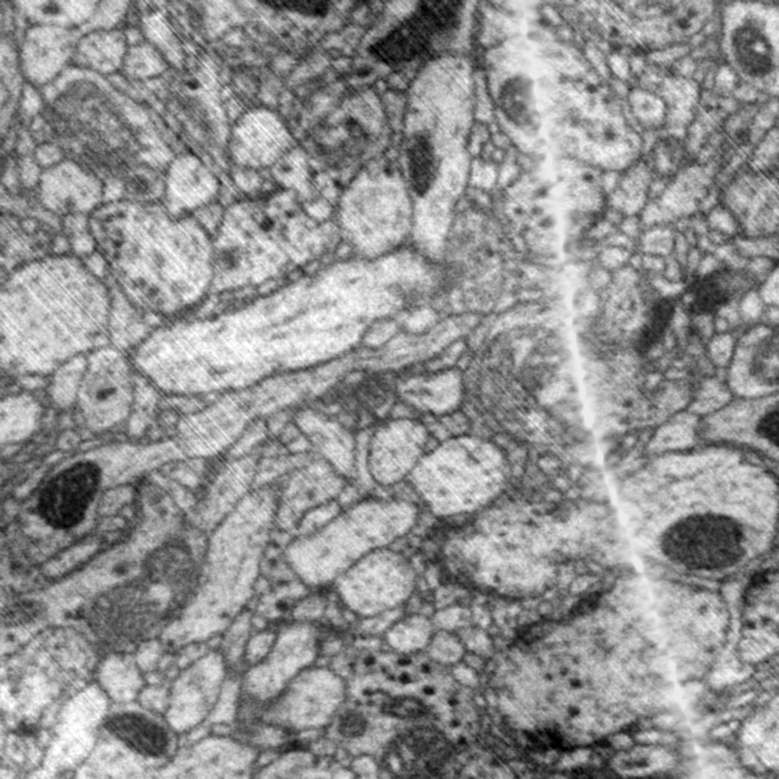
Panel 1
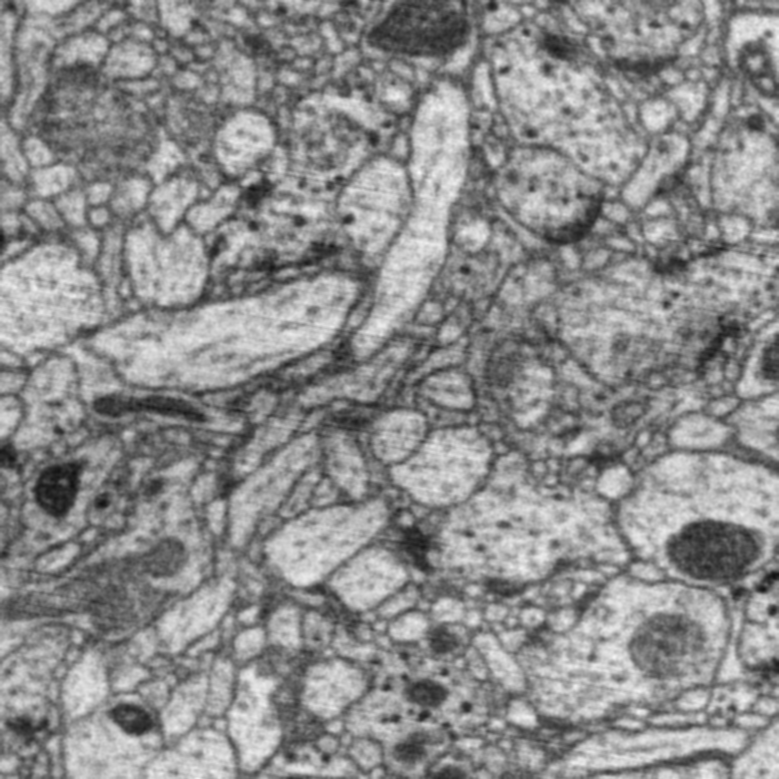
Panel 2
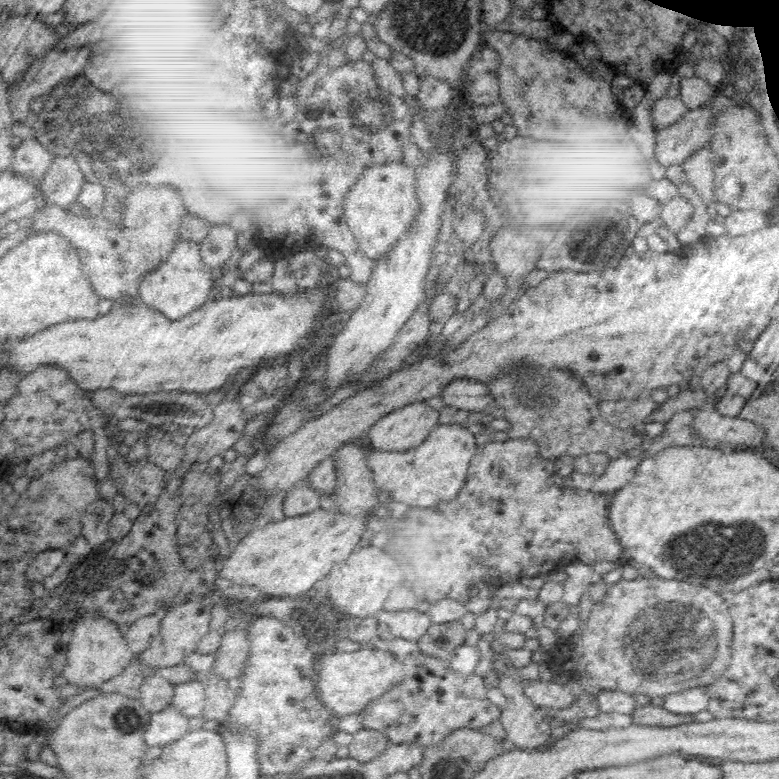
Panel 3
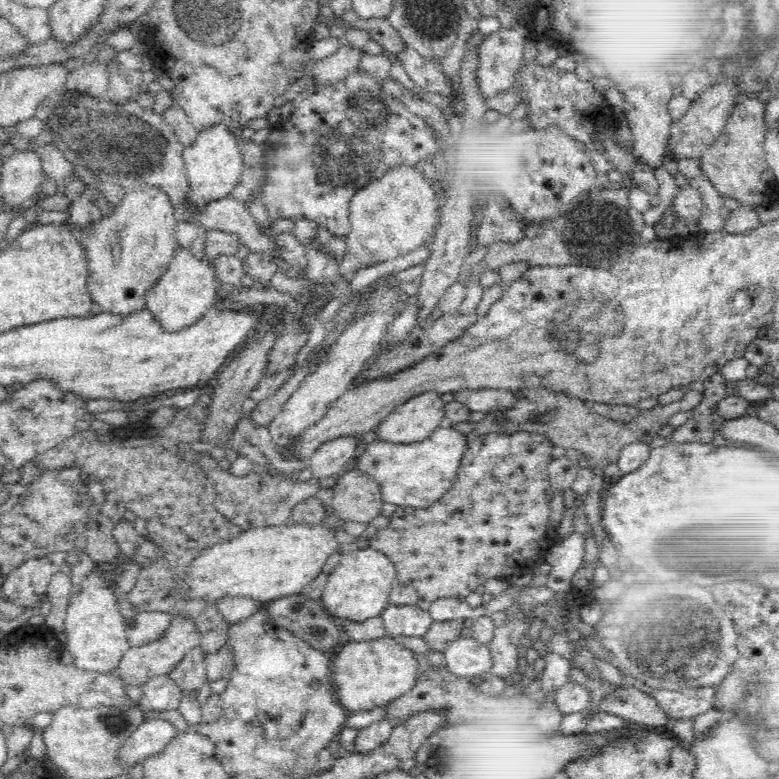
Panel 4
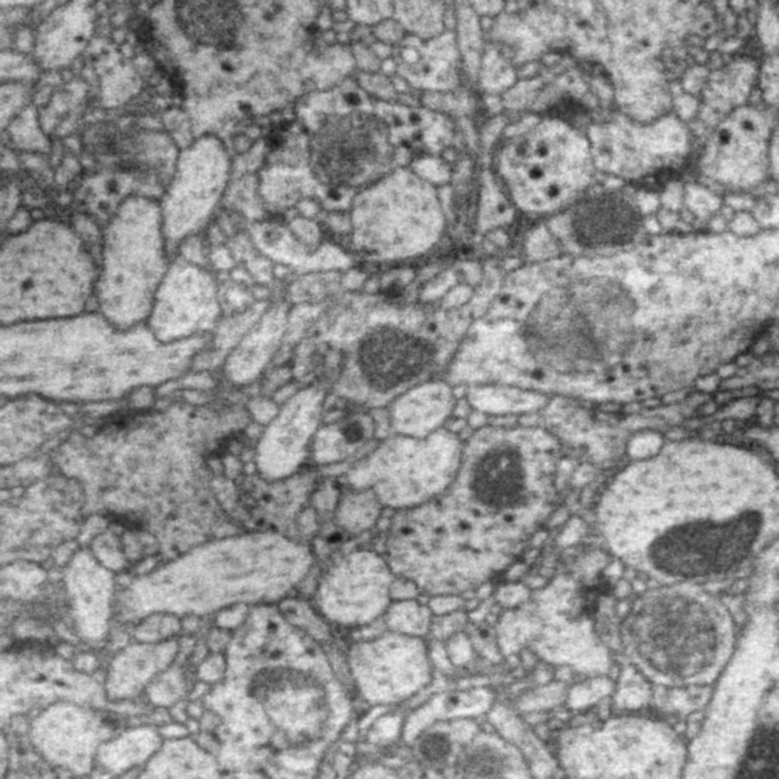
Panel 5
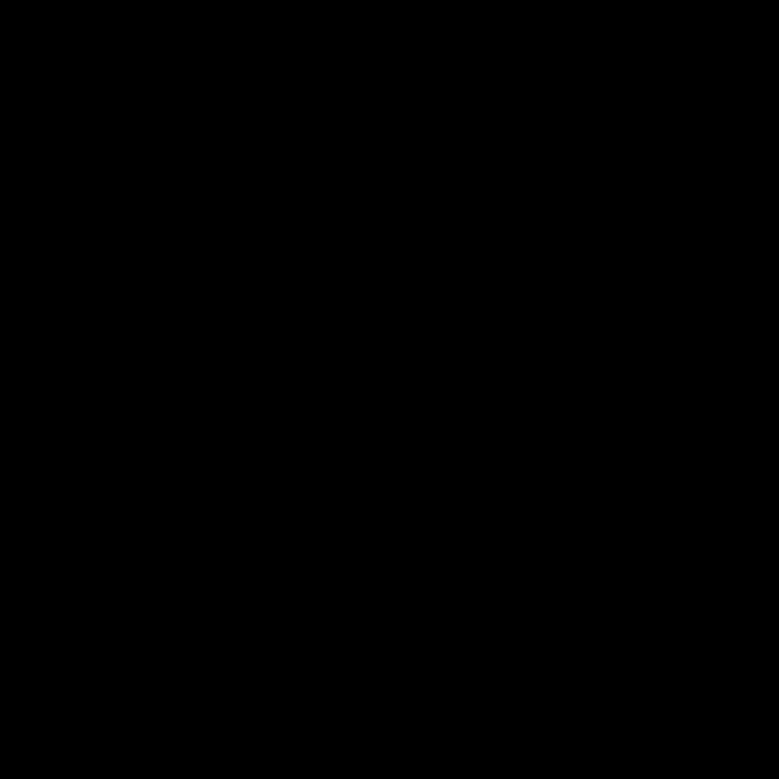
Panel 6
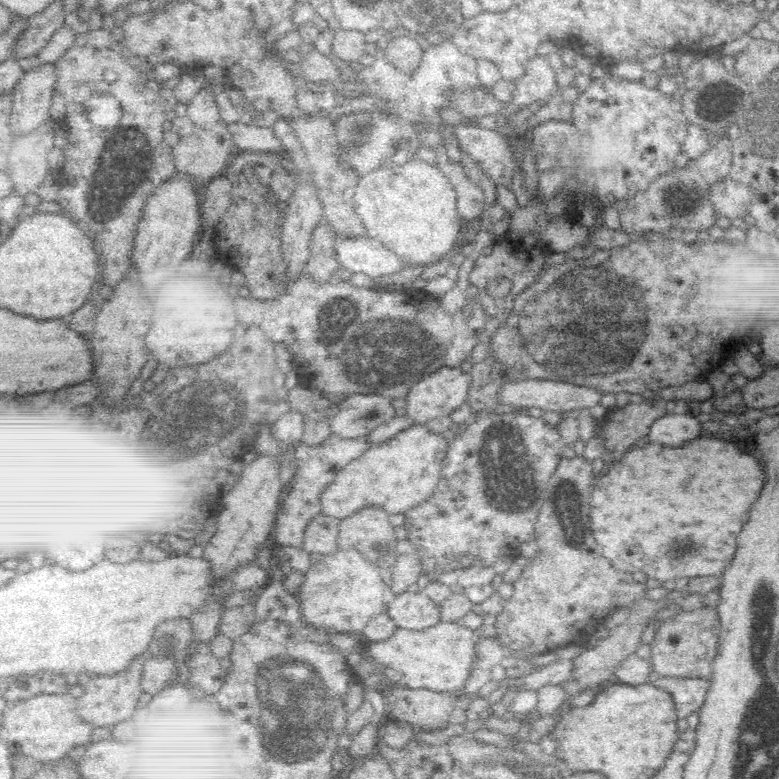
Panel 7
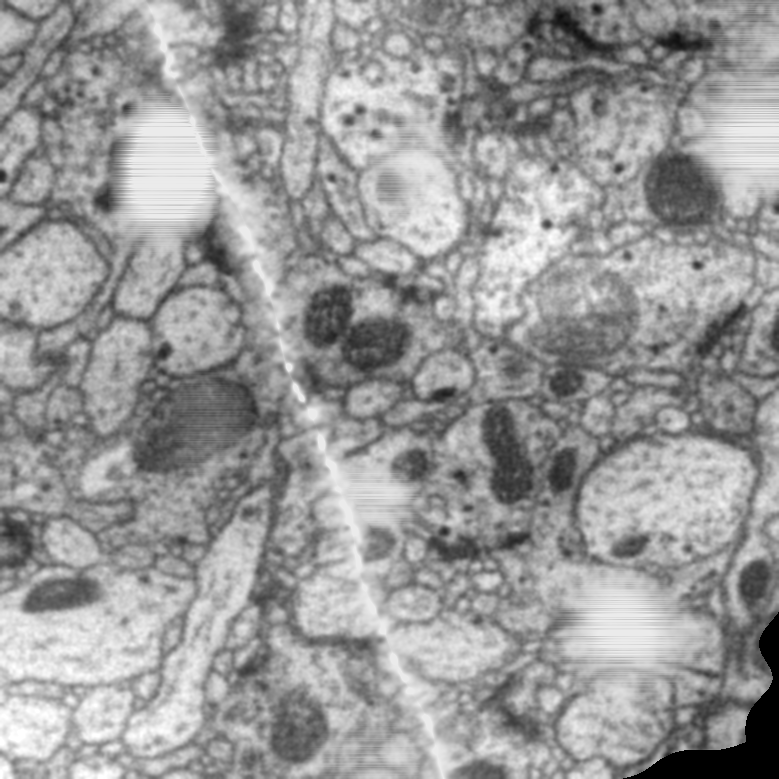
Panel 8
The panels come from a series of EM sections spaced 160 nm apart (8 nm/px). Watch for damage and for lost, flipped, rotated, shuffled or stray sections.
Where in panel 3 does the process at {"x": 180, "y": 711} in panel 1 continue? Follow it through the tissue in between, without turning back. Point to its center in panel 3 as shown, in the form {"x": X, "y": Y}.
{"x": 165, "y": 728}

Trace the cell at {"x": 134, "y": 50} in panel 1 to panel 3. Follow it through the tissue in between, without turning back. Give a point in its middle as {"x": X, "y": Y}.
{"x": 105, "y": 72}

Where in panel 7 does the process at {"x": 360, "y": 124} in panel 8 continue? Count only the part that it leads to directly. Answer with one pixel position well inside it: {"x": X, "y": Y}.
{"x": 415, "y": 100}

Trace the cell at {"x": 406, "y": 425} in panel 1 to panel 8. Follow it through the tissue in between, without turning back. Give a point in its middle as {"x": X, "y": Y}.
{"x": 446, "y": 373}

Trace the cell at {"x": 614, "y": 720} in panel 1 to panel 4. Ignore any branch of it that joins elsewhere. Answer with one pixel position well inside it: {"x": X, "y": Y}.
{"x": 673, "y": 635}

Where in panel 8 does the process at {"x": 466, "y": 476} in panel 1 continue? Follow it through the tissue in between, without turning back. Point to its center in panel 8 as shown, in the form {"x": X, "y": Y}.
{"x": 391, "y": 472}

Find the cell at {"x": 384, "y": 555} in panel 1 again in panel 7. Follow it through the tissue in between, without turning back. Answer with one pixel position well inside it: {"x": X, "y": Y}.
{"x": 339, "y": 595}

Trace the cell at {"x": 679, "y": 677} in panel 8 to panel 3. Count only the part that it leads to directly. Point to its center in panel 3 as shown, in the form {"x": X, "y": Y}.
{"x": 694, "y": 701}

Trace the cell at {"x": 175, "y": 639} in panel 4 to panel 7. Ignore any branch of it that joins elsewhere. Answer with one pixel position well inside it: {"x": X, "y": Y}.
{"x": 107, "y": 700}

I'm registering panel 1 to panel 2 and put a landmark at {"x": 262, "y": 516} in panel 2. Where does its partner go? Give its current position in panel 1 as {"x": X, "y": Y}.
{"x": 264, "y": 523}

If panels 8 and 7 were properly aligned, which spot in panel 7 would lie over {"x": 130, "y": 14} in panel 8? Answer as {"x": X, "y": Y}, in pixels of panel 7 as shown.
{"x": 124, "y": 8}

